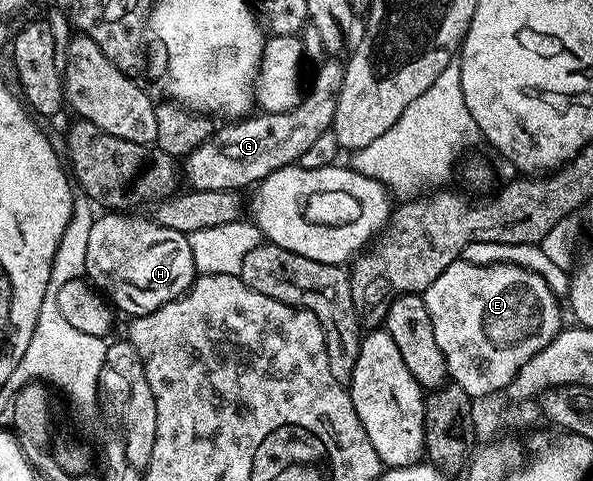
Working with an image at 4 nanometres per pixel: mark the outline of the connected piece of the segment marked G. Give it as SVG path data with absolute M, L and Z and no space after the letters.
M327 60L331 62L320 61L319 67L315 70L315 75L310 75L309 85L299 102L289 112L280 114L256 113L254 116L240 118L238 120L228 121L223 126L216 129L208 136L201 145L193 148L193 152L187 155L181 166L181 174L187 177L187 186L192 190L237 190L246 191L256 184L263 182L265 176L277 172L286 166L294 166L298 163L299 157L307 151L323 134L328 133L331 129L331 121L337 112L337 96L341 92L341 84L345 80L343 71L344 63L339 60Z

